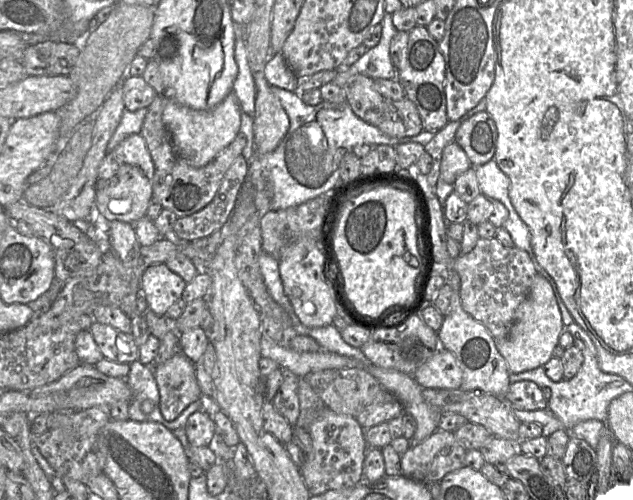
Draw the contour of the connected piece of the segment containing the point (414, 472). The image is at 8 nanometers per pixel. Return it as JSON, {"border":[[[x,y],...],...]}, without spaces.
{"border":[[[436,429],[427,439],[411,446],[401,455],[402,475],[422,483],[440,482],[449,473],[464,466],[467,450],[457,440],[454,432]]]}

